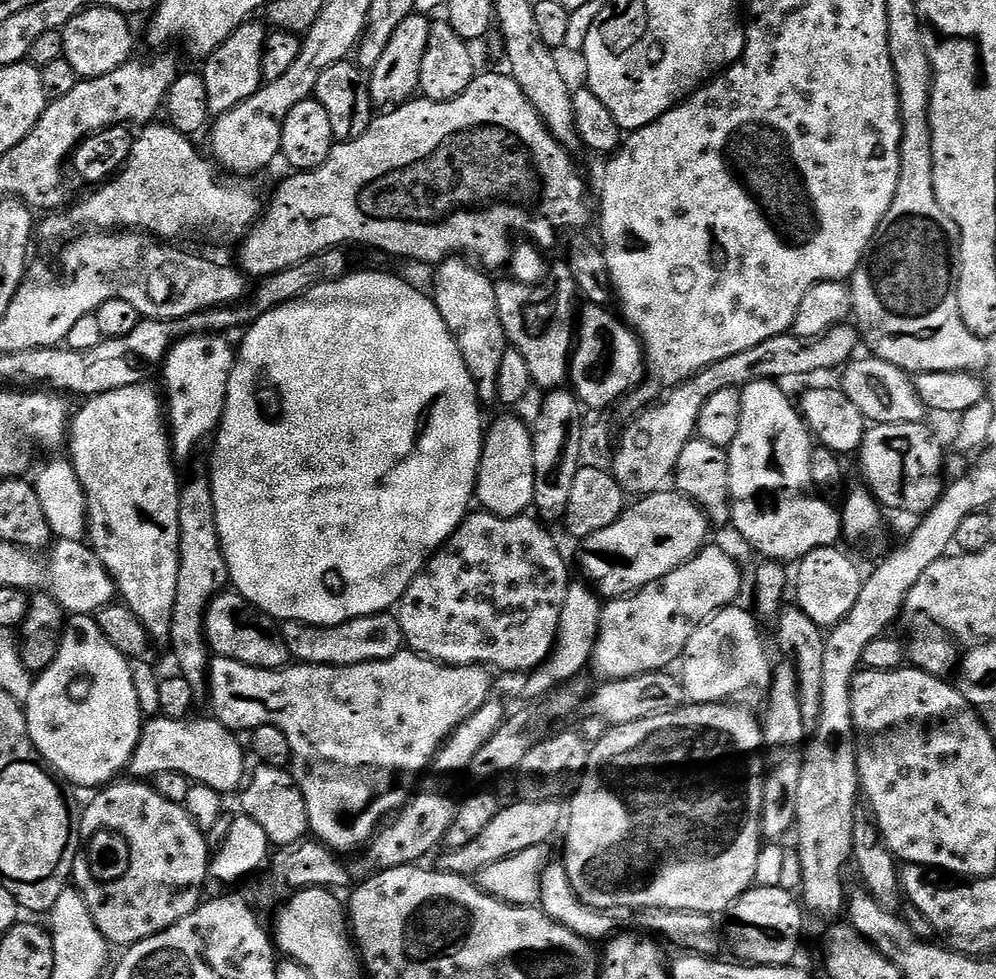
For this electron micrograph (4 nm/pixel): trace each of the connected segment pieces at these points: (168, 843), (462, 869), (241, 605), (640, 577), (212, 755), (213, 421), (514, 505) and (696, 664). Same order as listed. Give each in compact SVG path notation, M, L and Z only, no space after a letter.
M113 782L103 790L97 791L93 795L96 797L89 802L88 809L84 812L84 817L81 820L79 817L78 836L84 839L84 849L81 850L80 857L76 860L76 865L70 868L70 876L74 881L76 891L83 894L86 906L90 906L90 914L94 918L94 924L98 926L98 930L102 930L102 934L108 939L109 945L116 947L117 944L120 950L127 950L132 945L142 942L146 938L150 938L170 926L174 926L174 922L186 918L186 914L190 914L195 908L200 907L202 901L205 899L204 892L200 887L206 882L209 883L210 880L210 847L206 833L198 826L194 826L194 822L190 818L190 814L186 814L183 804L166 802L166 798L162 798L162 794L158 794L151 783L120 783Z
M517 799L515 803L509 808L508 805L501 807L494 822L490 822L490 826L486 826L486 830L482 830L482 834L478 834L478 838L474 838L474 842L457 850L445 851L445 856L438 864L439 871L472 878L493 862L502 862L502 858L510 858L522 850L530 850L530 846L547 845L548 839L559 828L561 831L566 820L566 808L560 800L547 800L535 804Z
M225 590L212 600L204 619L204 633L216 656L255 668L289 667L290 655L281 625L235 590Z
M652 492L632 503L625 507L614 526L590 534L579 545L580 568L588 575L587 583L604 598L630 596L639 588L650 586L650 582L658 582L658 578L678 570L709 543L708 515L679 492Z
M157 716L149 719L140 731L140 741L132 755L132 761L128 763L127 771L133 772L136 778L151 778L162 774L162 770L170 770L177 774L182 774L187 780L198 784L210 786L210 790L218 790L222 794L239 793L246 783L246 777L249 775L248 768L249 757L246 755L246 748L240 745L241 737L227 728L222 722L215 718L208 720L196 720L189 718L186 720L171 720L165 716Z
M193 334L177 340L162 365L164 384L170 401L172 451L177 457L188 456L204 439L220 427L224 403L236 352L220 334Z
M500 416L487 425L480 473L476 476L475 499L494 516L523 516L534 504L534 442L531 427L516 416Z
M729 606L717 612L711 620L707 620L697 632L690 634L690 642L686 642L686 650L679 665L678 679L684 686L685 697L693 704L722 704L735 701L736 696L744 696L747 692L763 693L772 685L773 665L768 665L768 656L764 653L764 640L760 637L761 621L751 611L741 606Z

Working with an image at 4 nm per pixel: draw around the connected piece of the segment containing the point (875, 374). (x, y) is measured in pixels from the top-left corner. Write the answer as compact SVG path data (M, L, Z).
M868 354L865 357L865 360L853 359L843 369L844 377L838 380L838 384L843 388L846 398L850 398L850 402L862 410L864 419L873 425L921 423L925 419L926 409L918 398L913 377L876 356Z

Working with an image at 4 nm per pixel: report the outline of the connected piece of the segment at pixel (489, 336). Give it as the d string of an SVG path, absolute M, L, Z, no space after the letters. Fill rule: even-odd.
M459 255L441 260L435 269L436 275L436 309L442 314L442 322L450 330L458 350L462 354L462 362L466 362L466 370L476 387L476 396L481 405L497 403L498 369L502 366L502 358L510 350L506 330L502 330L502 322L498 318L498 302L496 301L496 285L493 277L485 269L477 266L471 259Z

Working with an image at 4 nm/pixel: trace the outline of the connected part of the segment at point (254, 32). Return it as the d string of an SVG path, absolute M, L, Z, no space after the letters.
M249 22L238 26L218 50L211 52L203 61L202 75L206 82L206 102L210 102L210 110L213 117L226 114L234 110L246 98L250 98L265 83L262 74L262 54L264 53L264 43L268 40L269 29L263 23Z

